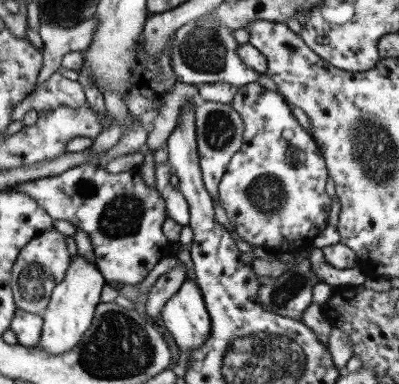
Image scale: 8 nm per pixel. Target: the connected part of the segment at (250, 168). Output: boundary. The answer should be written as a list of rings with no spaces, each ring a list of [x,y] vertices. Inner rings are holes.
[[[254,82],[240,87],[230,106],[240,114],[240,118],[242,118],[245,128],[244,135],[242,135],[242,147],[240,147],[240,151],[236,152],[236,154],[232,156],[228,168],[219,182],[218,202],[221,204],[222,208],[224,208],[224,212],[227,213],[230,222],[236,227],[237,234],[248,244],[266,247],[273,251],[294,252],[296,250],[308,248],[308,246],[313,244],[314,238],[316,238],[316,236],[320,236],[320,233],[326,230],[330,219],[332,199],[325,189],[328,174],[323,154],[320,152],[319,147],[313,140],[313,136],[308,134],[308,132],[306,132],[306,130],[304,130],[304,128],[298,123],[298,120],[290,111],[285,99],[275,91],[262,88],[259,82]]]

